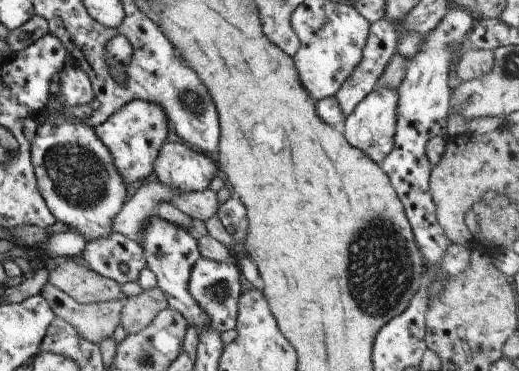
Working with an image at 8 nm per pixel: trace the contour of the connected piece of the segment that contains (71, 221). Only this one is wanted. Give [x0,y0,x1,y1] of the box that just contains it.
[30,121,127,242]

